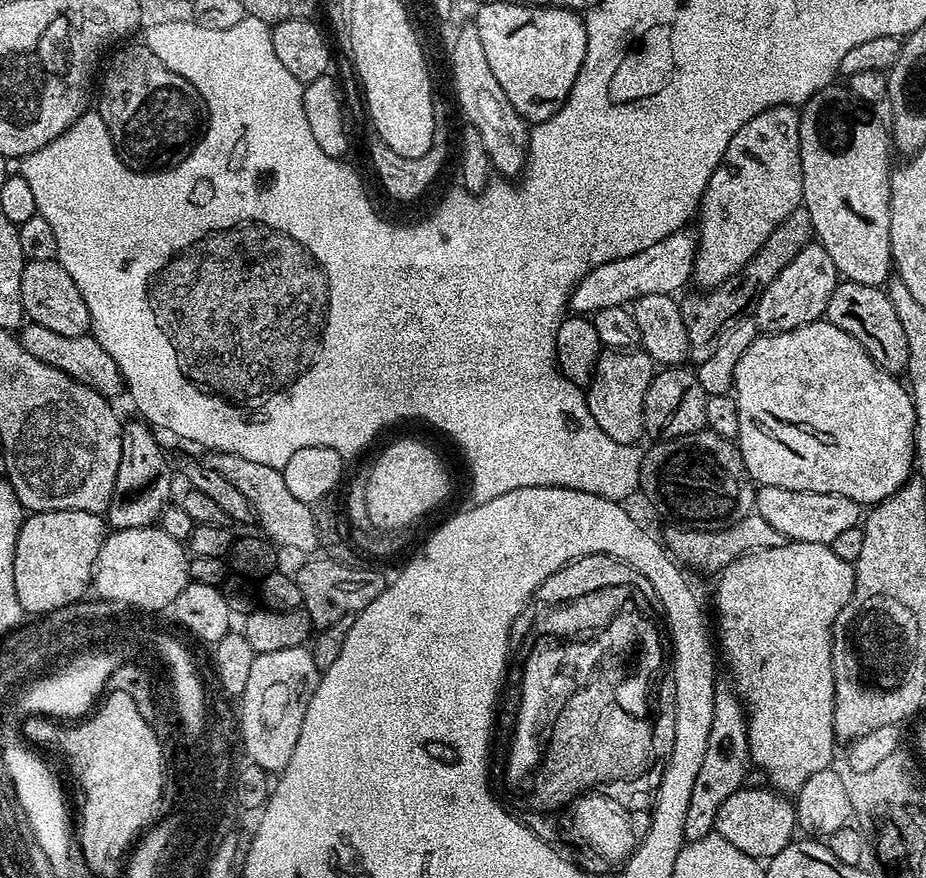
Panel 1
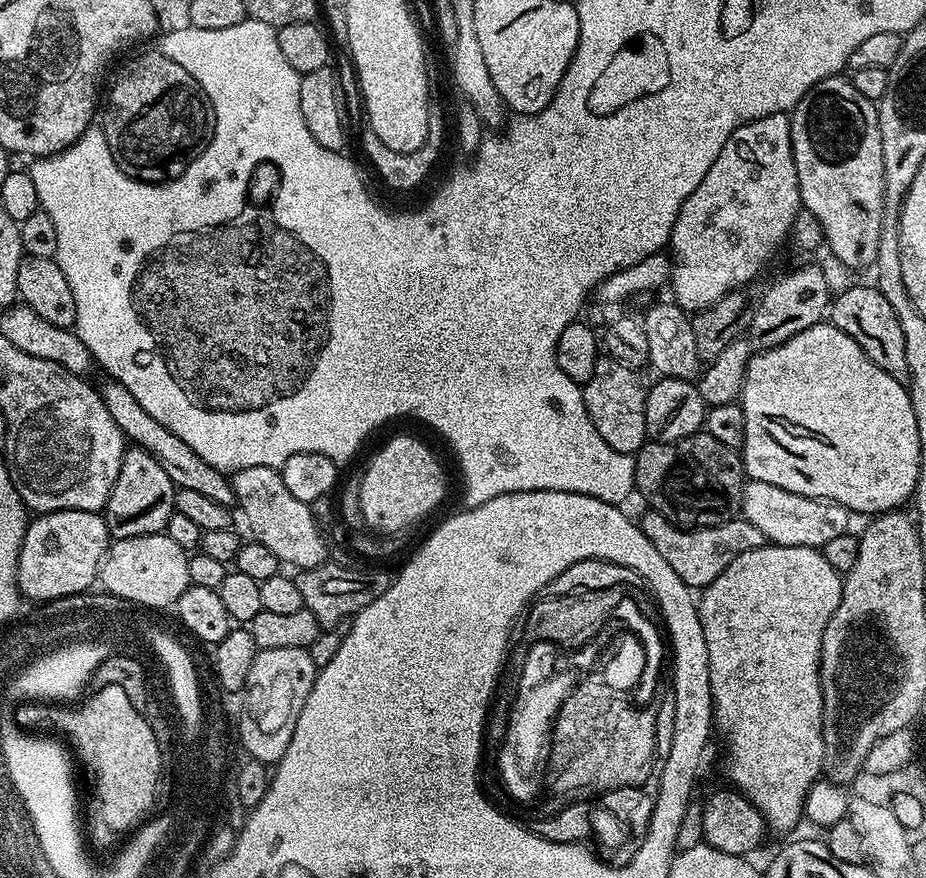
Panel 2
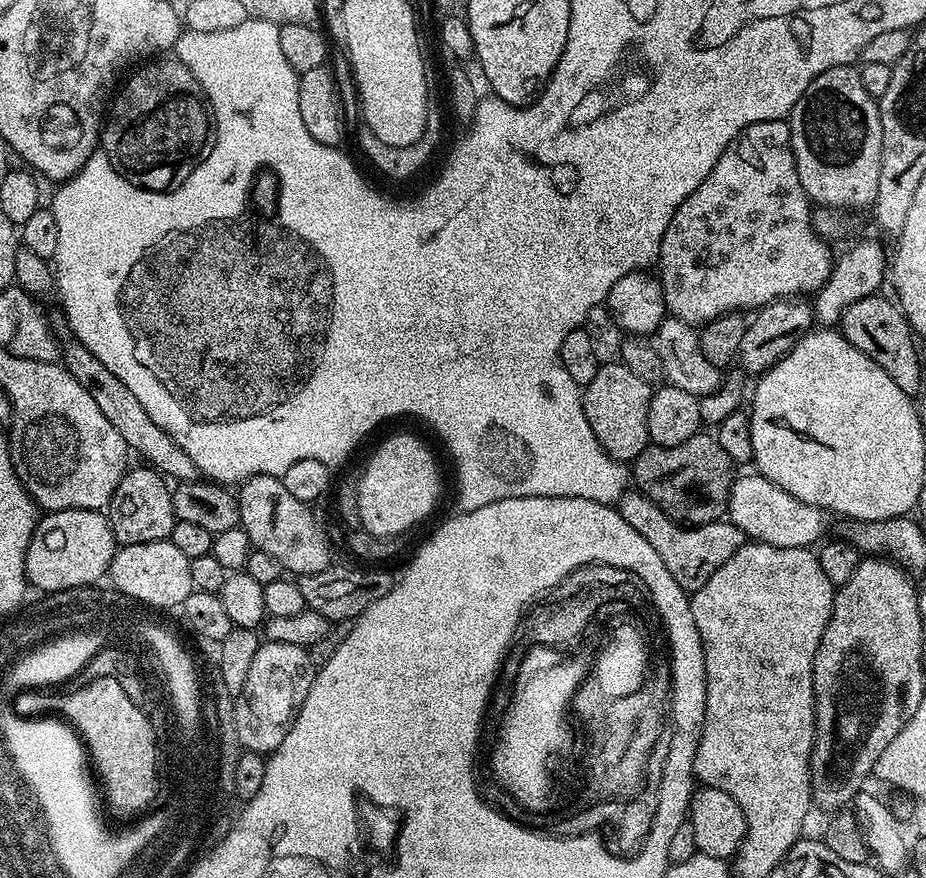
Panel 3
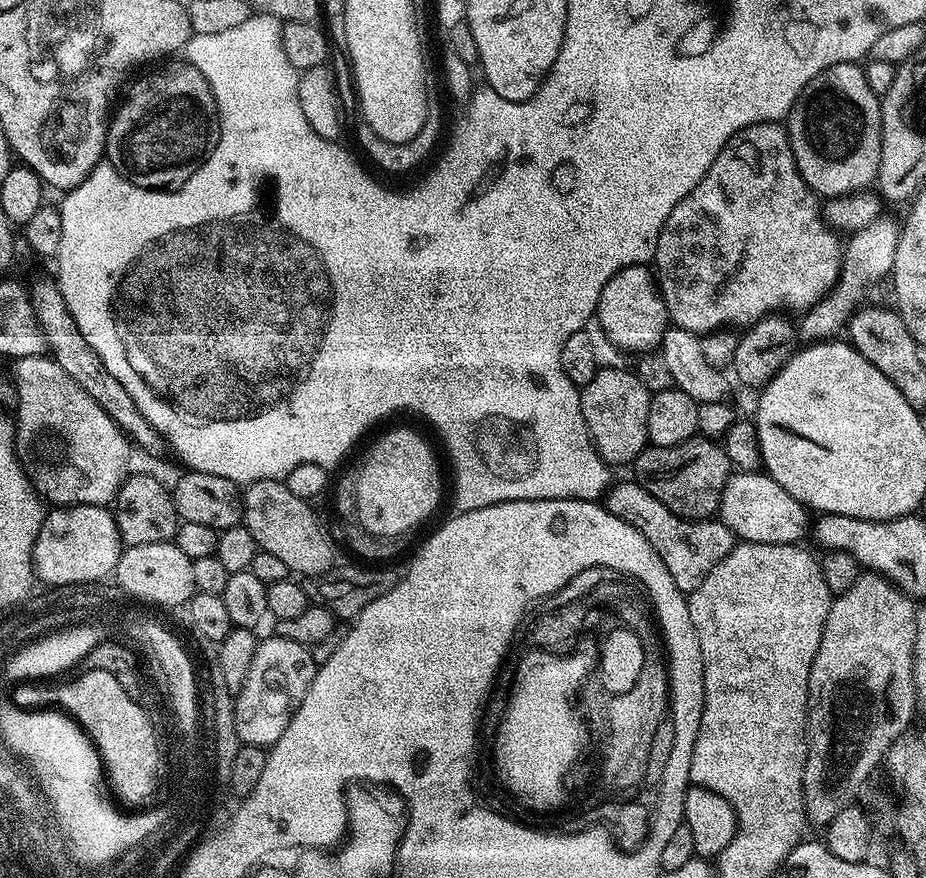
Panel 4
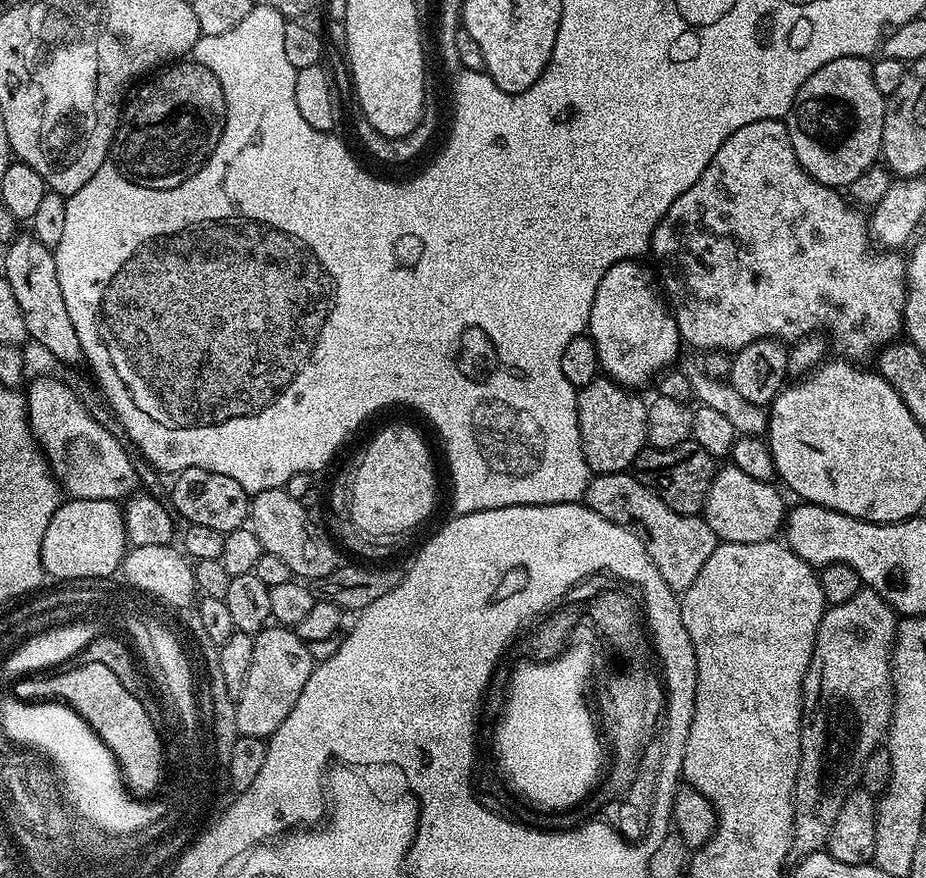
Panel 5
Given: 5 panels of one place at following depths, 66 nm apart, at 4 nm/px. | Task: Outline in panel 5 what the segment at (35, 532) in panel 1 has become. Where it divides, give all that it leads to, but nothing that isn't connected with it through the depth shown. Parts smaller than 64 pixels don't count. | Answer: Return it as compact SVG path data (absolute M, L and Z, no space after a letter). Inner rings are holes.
M86 498L65 499L54 510L50 526L42 538L42 566L49 577L60 582L83 582L108 578L112 571L124 563L124 554L129 547L124 514L115 500Z

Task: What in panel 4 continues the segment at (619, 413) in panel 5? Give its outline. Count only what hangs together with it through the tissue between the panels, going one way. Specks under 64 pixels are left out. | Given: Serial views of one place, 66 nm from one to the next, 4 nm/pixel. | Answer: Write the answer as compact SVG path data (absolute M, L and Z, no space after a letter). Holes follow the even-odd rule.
M597 367L594 378L580 388L582 418L588 427L588 437L605 464L631 465L648 444L648 419L652 393L637 378L635 371L624 368Z

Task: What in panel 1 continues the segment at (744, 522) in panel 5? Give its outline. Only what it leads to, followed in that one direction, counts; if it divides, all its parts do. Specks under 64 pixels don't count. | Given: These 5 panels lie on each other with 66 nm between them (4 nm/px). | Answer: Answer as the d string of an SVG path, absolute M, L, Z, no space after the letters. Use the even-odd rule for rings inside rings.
M769 484L757 487L754 512L755 515L766 518L766 522L770 522L770 526L774 526L774 530L778 530L778 534L782 534L785 541L795 542L797 544L810 542L811 544L826 544L831 546L836 535L842 534L845 530L857 527L862 520L861 504L845 496L830 494L829 492L786 490L782 486L770 486Z

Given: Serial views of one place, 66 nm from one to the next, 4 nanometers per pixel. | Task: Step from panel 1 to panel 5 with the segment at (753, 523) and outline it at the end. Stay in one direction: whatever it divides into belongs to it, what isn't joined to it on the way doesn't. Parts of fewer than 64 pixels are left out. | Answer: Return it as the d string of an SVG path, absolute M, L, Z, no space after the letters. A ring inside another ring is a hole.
M601 472L593 475L584 492L583 503L602 514L602 518L631 530L646 546L646 554L650 554L652 564L658 566L658 574L662 574L666 586L678 594L683 594L692 585L694 578L698 578L698 570L706 566L706 558L714 554L718 543L714 530L710 530L703 518L683 516L670 510L662 498L655 496L649 488L642 486L642 482L636 480L635 475L628 472Z

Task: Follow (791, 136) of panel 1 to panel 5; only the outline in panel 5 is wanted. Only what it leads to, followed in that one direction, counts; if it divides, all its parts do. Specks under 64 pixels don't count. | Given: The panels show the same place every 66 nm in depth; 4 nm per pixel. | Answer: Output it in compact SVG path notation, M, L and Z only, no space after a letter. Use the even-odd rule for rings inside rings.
M783 119L750 122L750 126L742 126L742 130L734 130L734 134L730 134L730 138L726 138L726 142L722 142L718 154L714 154L710 166L706 166L702 178L698 178L698 182L694 182L694 186L690 186L690 190L686 190L686 194L679 196L674 202L674 206L670 206L670 210L666 210L666 214L658 222L652 235L650 256L656 259L656 264L660 267L658 280L666 293L670 311L676 317L681 341L685 345L693 344L694 347L700 348L701 353L727 352L735 354L755 340L771 338L781 342L795 342L803 340L805 336L819 333L821 331L819 328L825 328L828 331L827 339L830 341L831 347L835 351L837 348L840 351L837 353L849 362L864 362L864 359L872 351L875 353L893 343L901 335L904 327L905 257L896 250L871 252L868 249L870 224L865 213L859 207L849 203L847 199L844 201L840 196L843 195L837 189L818 182L800 165L794 154L794 146L790 142L787 123Z

